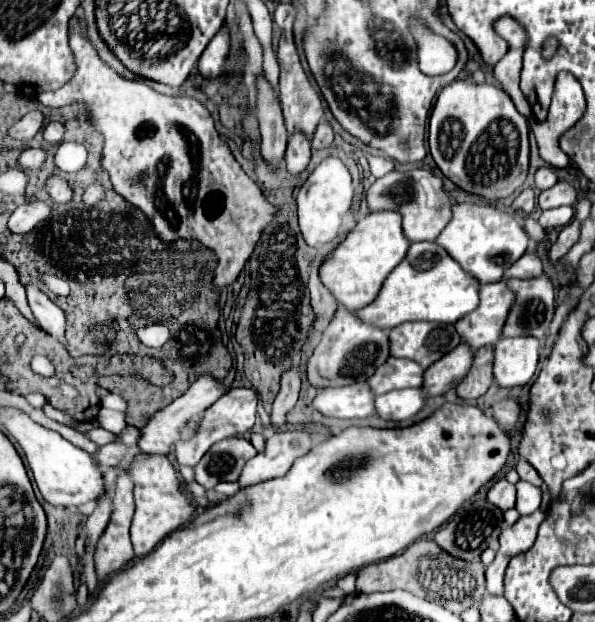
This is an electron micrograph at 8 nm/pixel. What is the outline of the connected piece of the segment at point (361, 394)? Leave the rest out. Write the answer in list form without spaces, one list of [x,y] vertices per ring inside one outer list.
[[[354,383],[350,387],[320,389],[314,399],[314,407],[328,417],[336,419],[364,419],[376,415],[374,391],[368,383]]]

